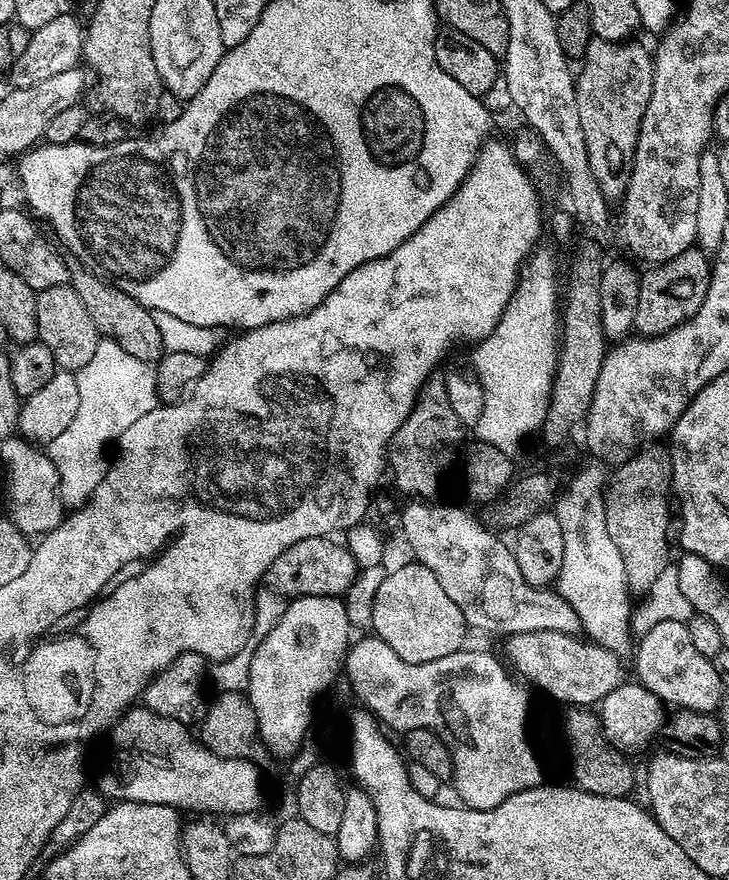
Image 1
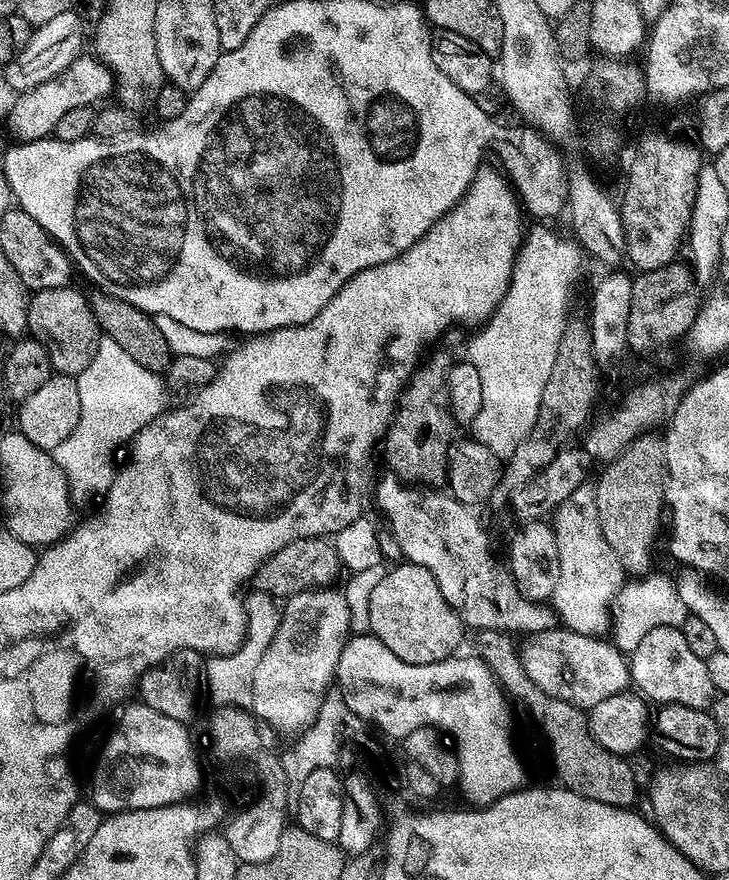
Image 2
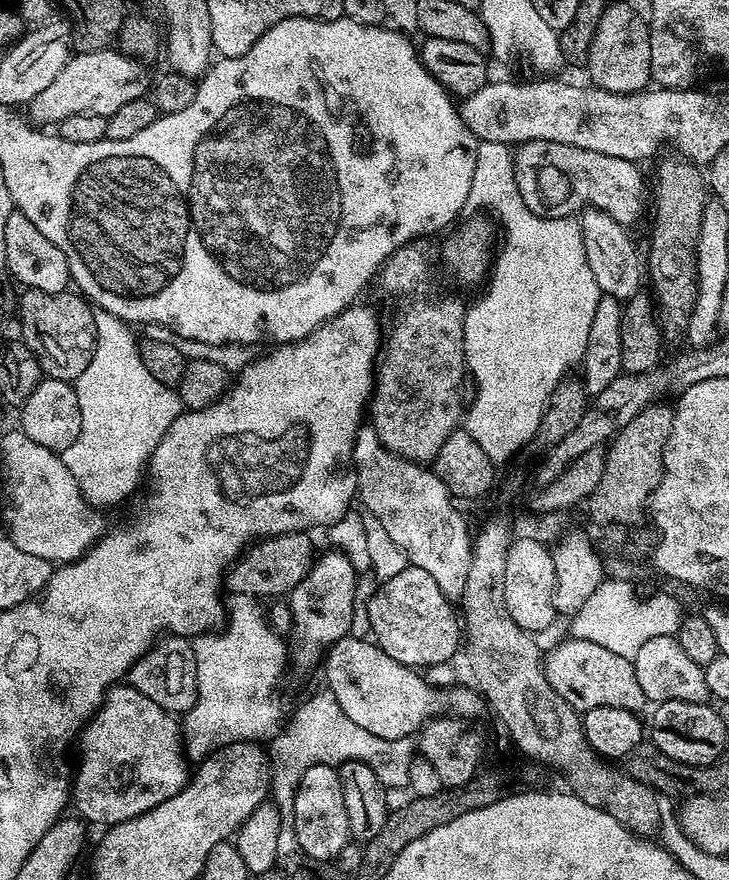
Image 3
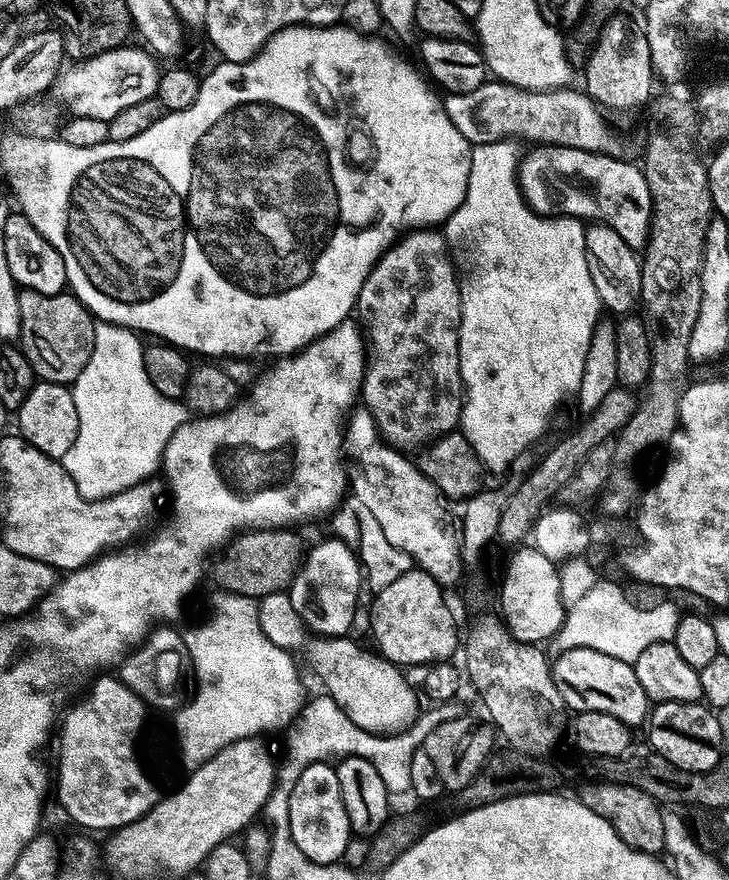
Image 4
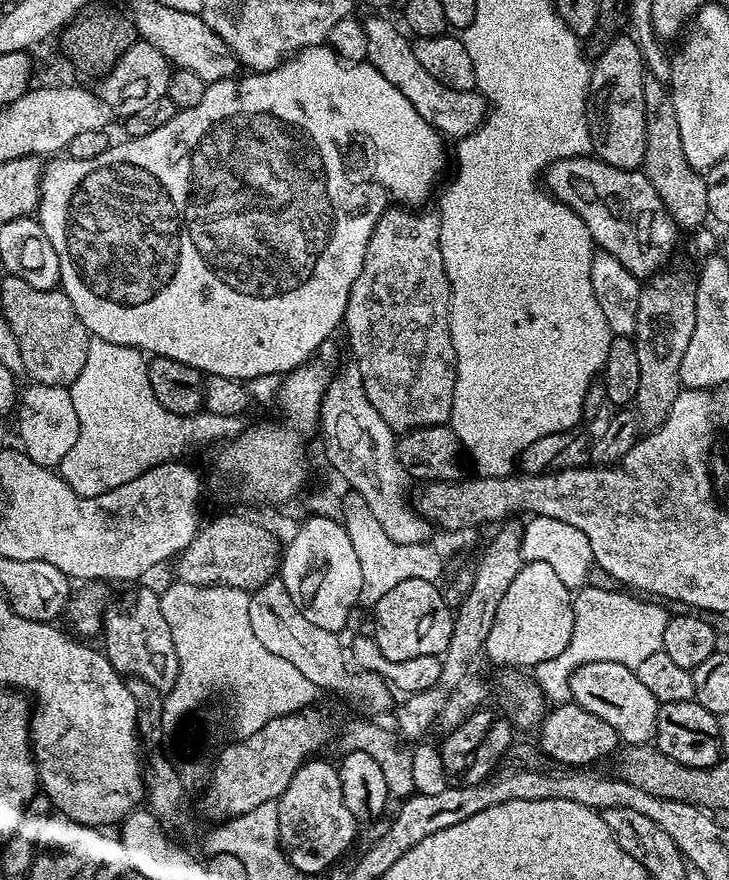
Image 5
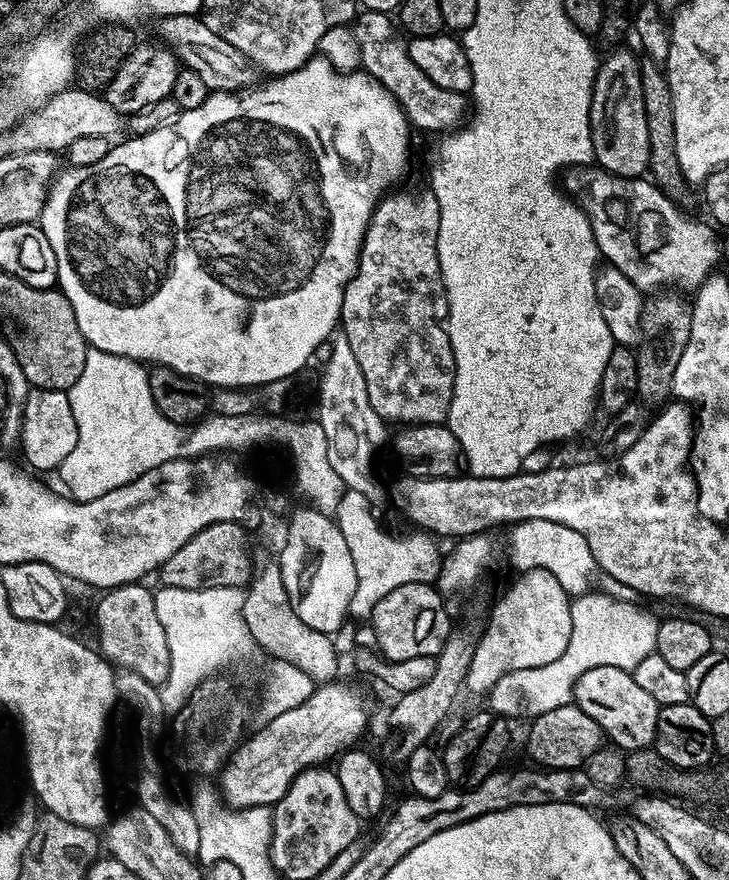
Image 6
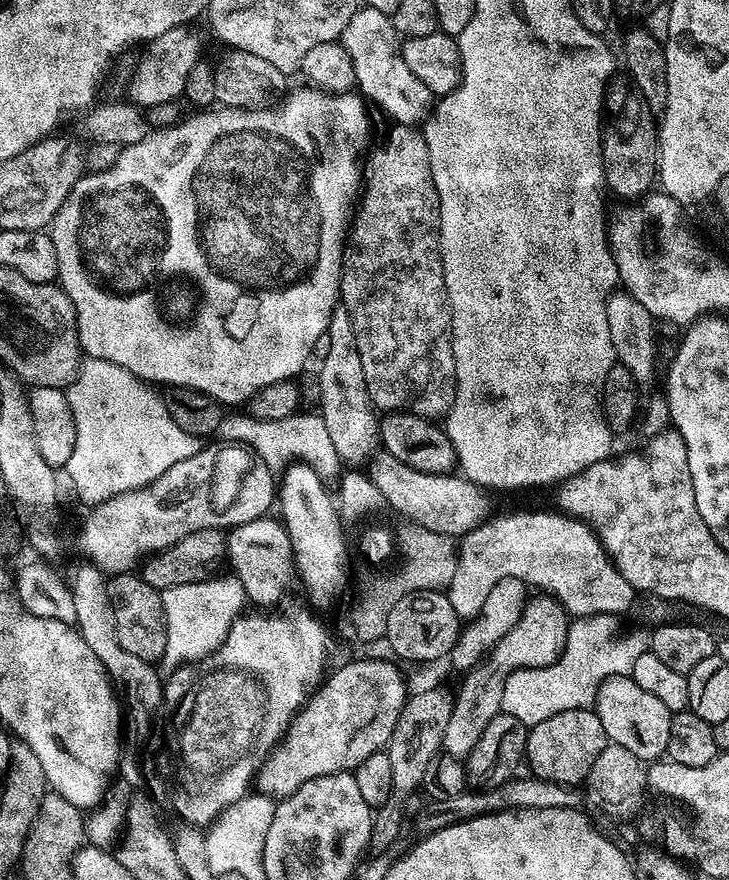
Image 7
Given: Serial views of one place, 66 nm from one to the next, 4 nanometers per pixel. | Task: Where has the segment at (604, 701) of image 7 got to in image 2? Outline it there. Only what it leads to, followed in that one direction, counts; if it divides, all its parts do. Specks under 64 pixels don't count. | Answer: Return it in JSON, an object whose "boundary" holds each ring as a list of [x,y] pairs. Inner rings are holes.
{"boundary":[[[553,626],[546,632],[527,637],[528,645],[519,653],[528,674],[536,686],[558,700],[587,710],[630,688],[630,664],[625,653],[604,638],[578,634],[563,626]]]}

